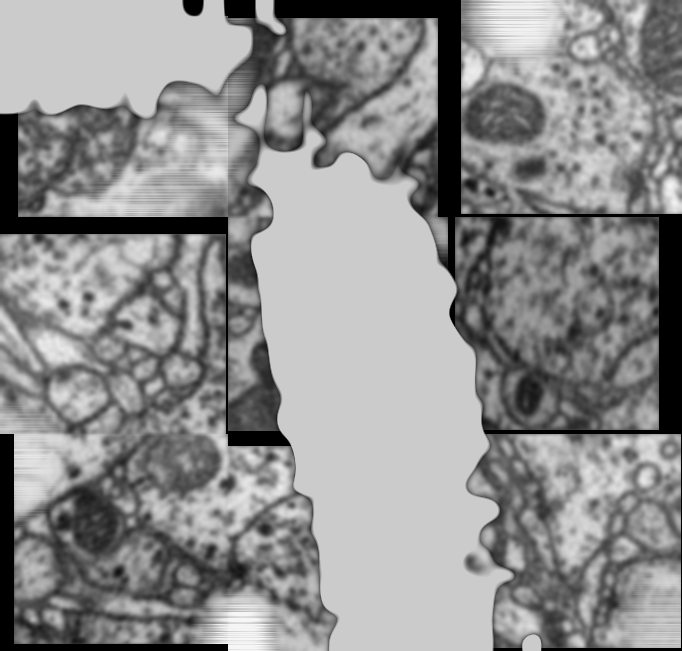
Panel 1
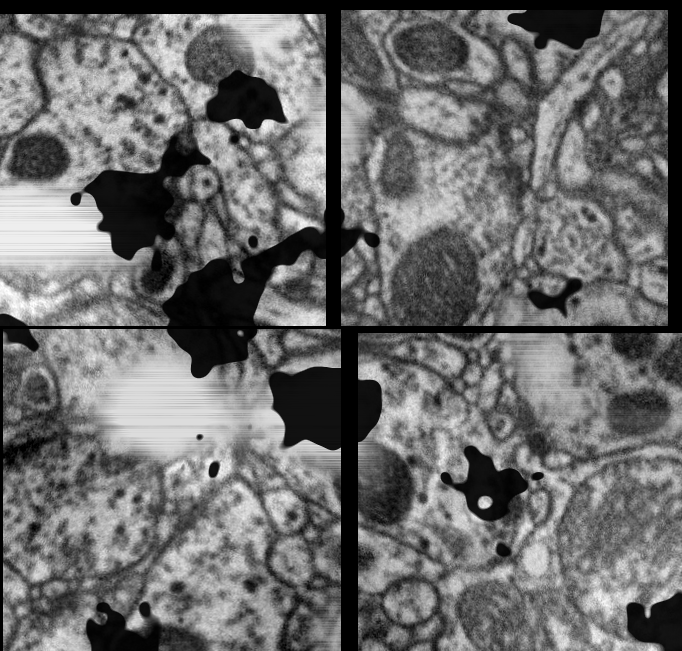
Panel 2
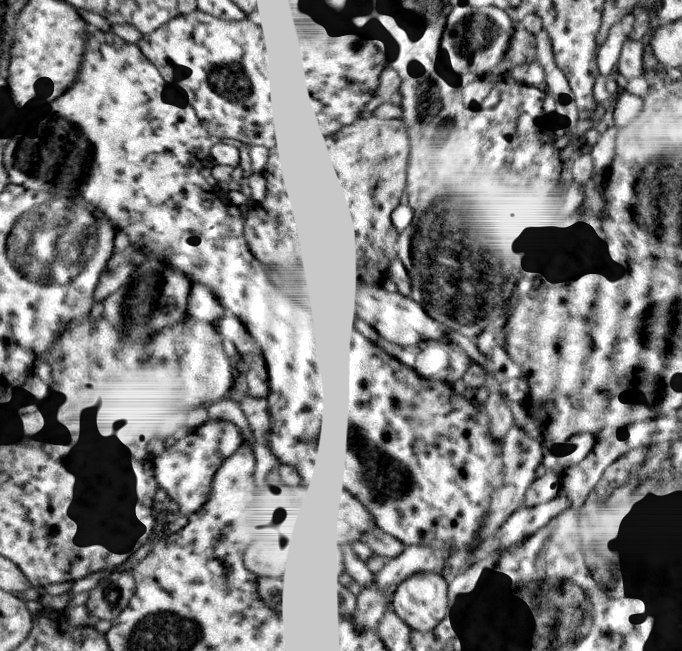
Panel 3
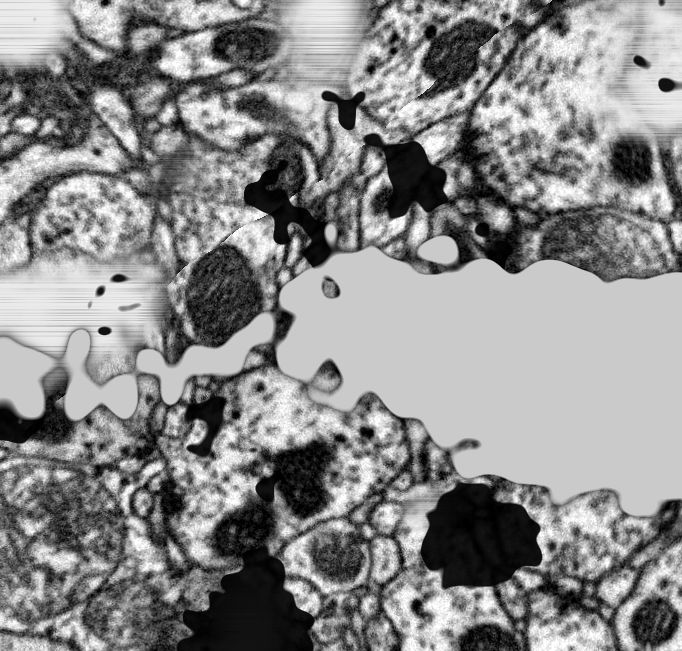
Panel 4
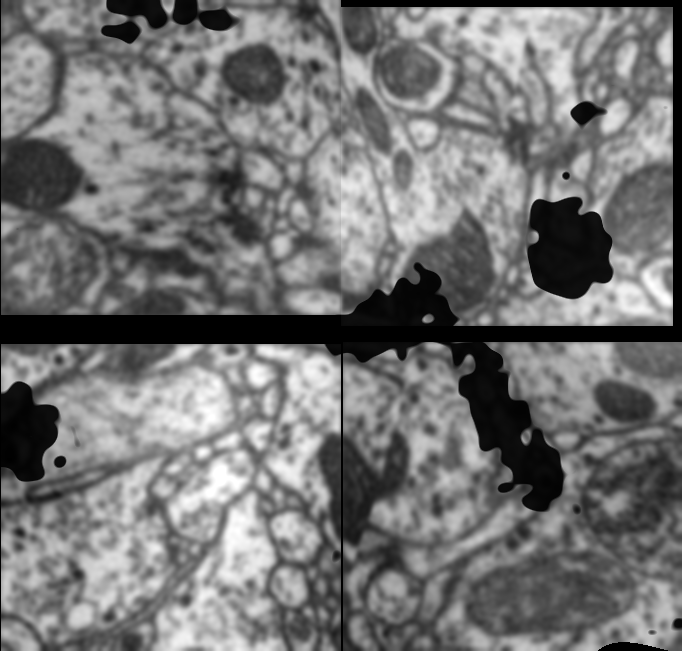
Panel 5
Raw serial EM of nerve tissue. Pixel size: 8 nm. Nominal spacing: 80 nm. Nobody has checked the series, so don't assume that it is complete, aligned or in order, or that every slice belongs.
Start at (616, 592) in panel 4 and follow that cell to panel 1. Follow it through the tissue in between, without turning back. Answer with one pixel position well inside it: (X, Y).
(640, 362)

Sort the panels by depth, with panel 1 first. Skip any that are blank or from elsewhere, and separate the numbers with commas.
1, 3, 5, 2, 4

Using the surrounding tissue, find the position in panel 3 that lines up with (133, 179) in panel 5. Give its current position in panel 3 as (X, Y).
(134, 154)

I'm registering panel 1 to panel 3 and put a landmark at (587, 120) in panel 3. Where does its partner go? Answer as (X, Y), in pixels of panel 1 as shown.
(567, 602)

